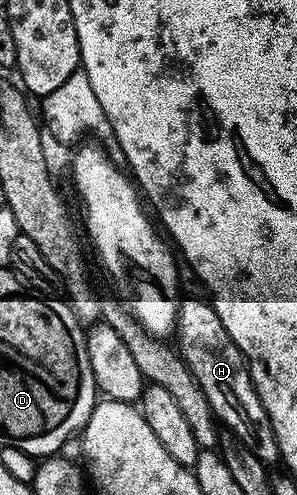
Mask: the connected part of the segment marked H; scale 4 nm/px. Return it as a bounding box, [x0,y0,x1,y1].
[177,298,279,465]

